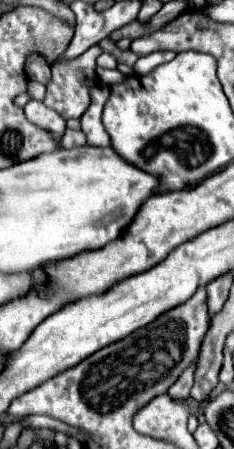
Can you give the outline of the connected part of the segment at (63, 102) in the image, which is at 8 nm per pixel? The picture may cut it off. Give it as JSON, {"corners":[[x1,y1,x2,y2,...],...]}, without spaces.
{"corners":[[96,44,92,48,88,48,84,54,80,54,78,58,72,60,60,60,56,64,52,64,52,78,48,82,48,92,44,98,44,104,52,110,56,110,64,120,68,118,80,118,84,114,84,110,90,104,90,88,98,84,98,76,96,76,96,58,102,54,102,48]]}

